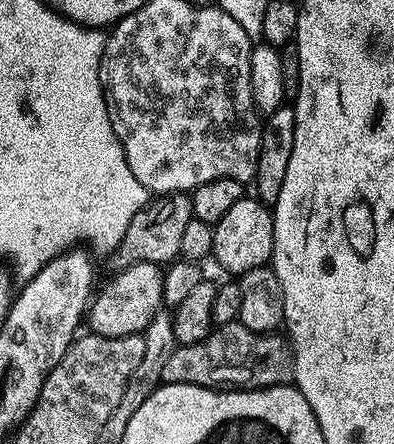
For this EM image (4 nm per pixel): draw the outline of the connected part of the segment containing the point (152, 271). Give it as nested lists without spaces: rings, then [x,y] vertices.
[[[144,261],[126,269],[114,272],[105,286],[96,290],[87,310],[89,329],[101,337],[126,337],[136,333],[144,334],[156,313],[163,309],[163,269]]]

